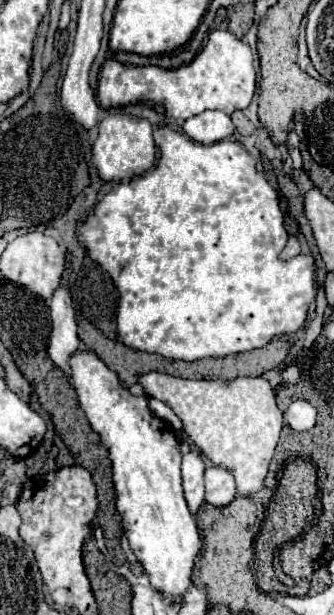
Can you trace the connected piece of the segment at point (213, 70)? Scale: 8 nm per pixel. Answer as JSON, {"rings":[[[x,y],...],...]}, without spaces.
{"rings":[[[212,29],[206,35],[204,47],[198,51],[198,55],[178,69],[162,69],[154,65],[128,67],[118,63],[114,57],[108,57],[100,69],[98,101],[102,107],[150,101],[164,105],[166,117],[190,119],[208,109],[222,111],[226,115],[246,109],[252,101],[254,89],[256,71],[252,65],[252,51],[248,43],[234,37],[228,29]]]}

